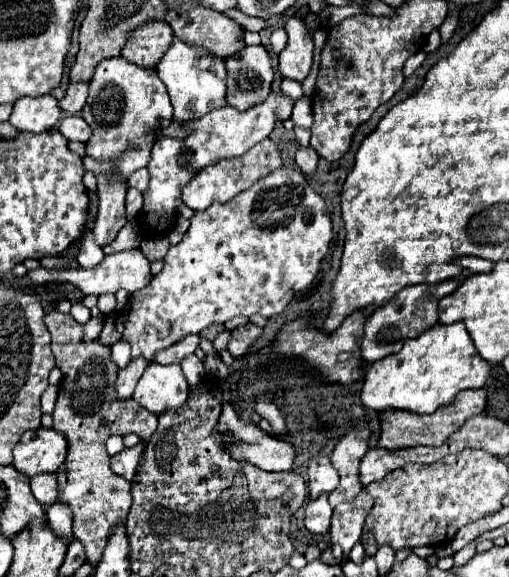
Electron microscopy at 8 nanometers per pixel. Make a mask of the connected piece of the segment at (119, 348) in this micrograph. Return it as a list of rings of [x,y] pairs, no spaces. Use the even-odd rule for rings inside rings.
[[[117,341],[113,347],[113,361],[119,365],[119,369],[123,369],[129,361],[131,361],[131,345],[127,345],[125,341]]]

